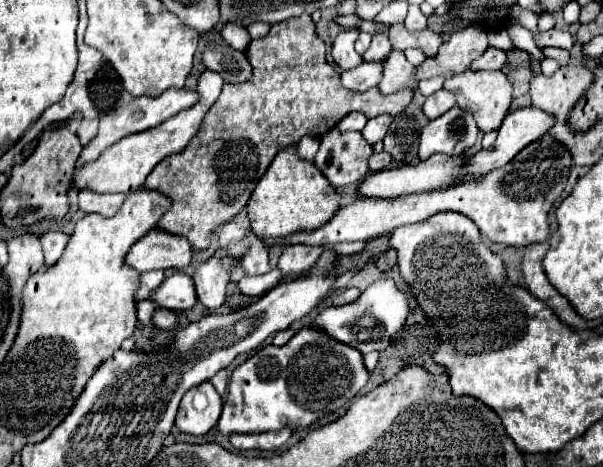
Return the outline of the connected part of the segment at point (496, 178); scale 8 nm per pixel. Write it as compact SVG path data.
M549 133L527 145L519 155L515 155L503 169L495 169L485 177L465 181L461 185L429 191L429 193L413 193L395 199L361 199L357 203L345 205L323 225L323 229L315 229L315 233L295 233L295 237L283 237L283 241L265 241L265 247L275 245L321 245L333 247L341 241L367 241L371 237L379 237L383 233L391 233L399 225L423 221L435 213L455 211L469 217L479 231L497 243L505 243L511 247L527 247L533 243L541 243L549 237L549 209L555 199L563 193L567 175L571 169L571 155L559 145Z

